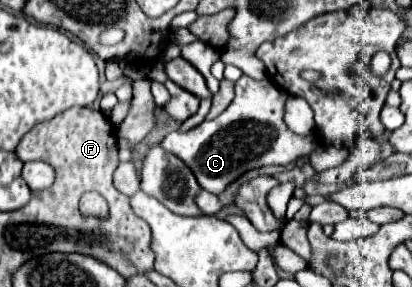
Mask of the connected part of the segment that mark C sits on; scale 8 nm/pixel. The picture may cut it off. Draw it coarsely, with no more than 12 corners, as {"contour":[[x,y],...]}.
{"contour":[[242,75],[230,107],[162,147],[200,187],[288,165],[316,137],[284,123],[288,93]]}

